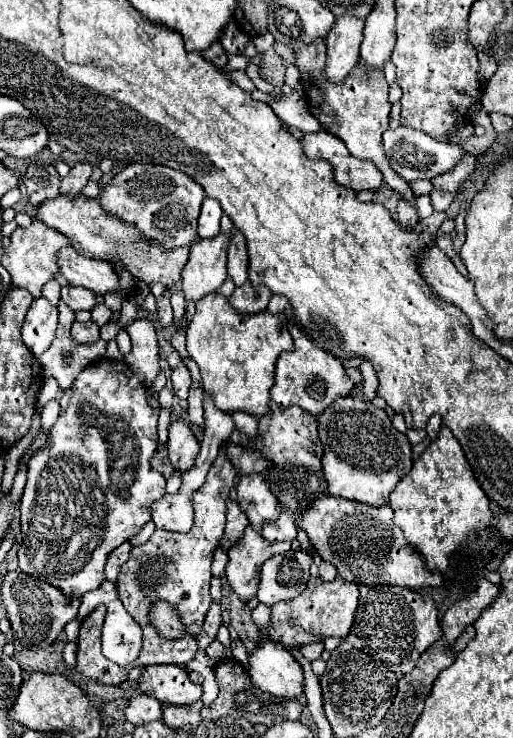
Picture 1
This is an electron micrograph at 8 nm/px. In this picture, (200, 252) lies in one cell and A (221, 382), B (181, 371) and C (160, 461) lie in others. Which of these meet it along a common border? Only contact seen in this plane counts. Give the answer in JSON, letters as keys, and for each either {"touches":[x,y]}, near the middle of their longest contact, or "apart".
{"A":{"touches":[206,294]},"B":"apart","C":"apart"}

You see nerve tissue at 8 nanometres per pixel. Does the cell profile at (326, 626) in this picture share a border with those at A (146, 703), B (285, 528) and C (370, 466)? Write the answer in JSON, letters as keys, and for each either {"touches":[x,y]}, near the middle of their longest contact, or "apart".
{"A":"apart","B":"apart","C":"apart"}

